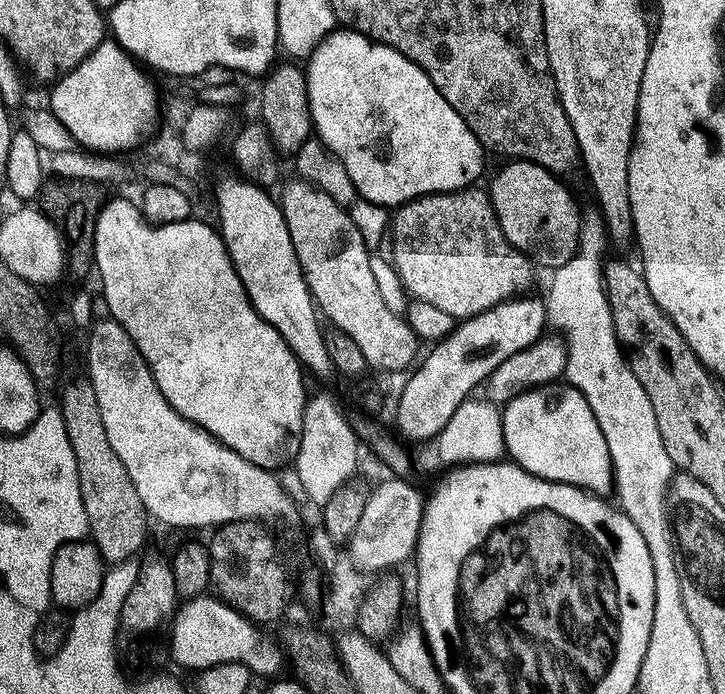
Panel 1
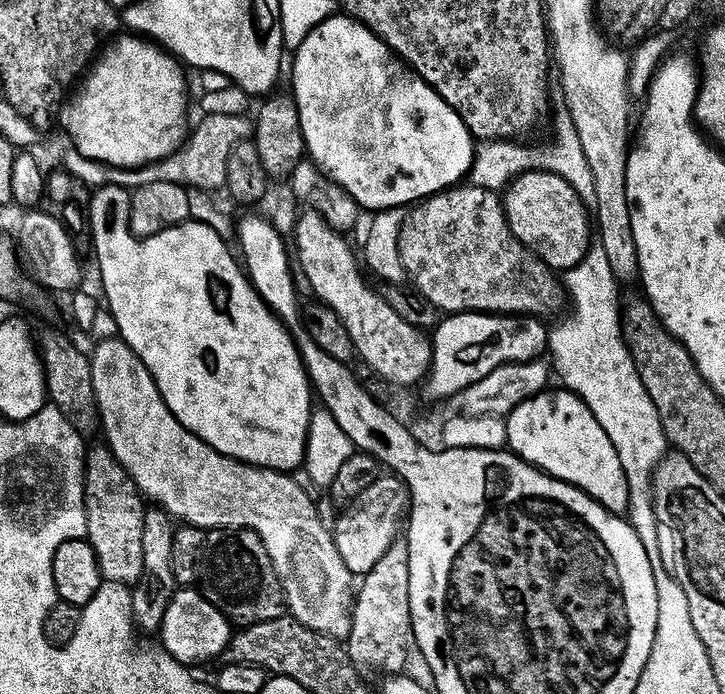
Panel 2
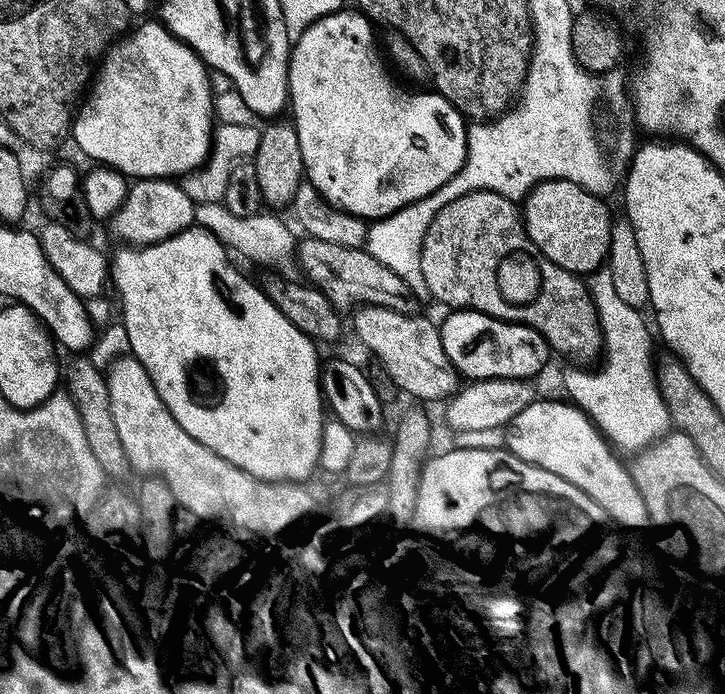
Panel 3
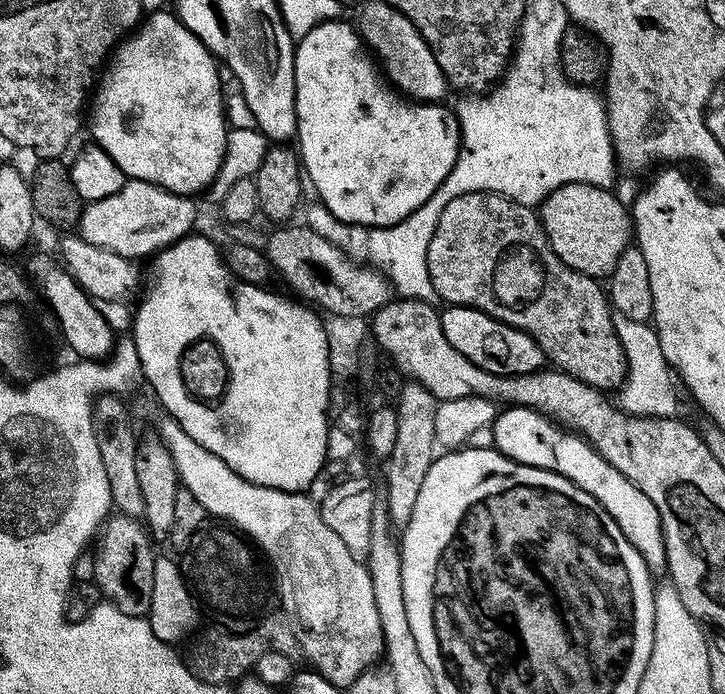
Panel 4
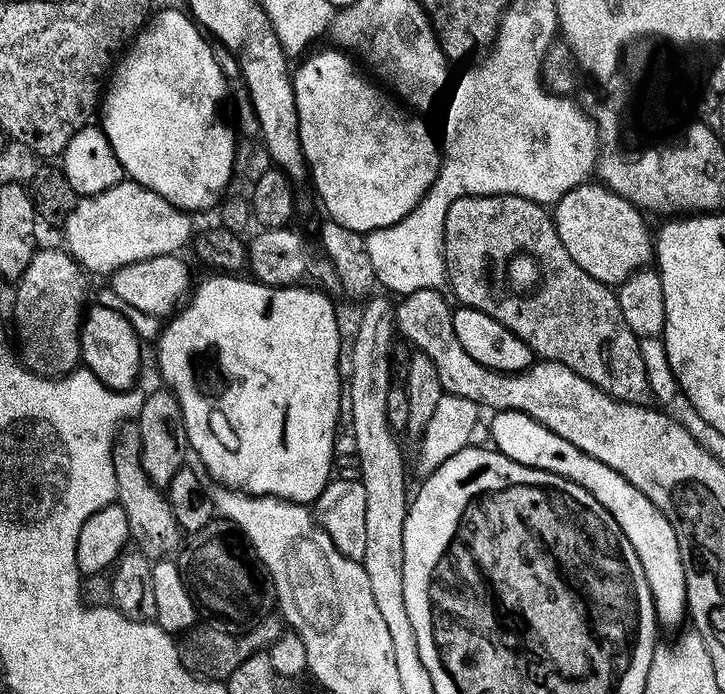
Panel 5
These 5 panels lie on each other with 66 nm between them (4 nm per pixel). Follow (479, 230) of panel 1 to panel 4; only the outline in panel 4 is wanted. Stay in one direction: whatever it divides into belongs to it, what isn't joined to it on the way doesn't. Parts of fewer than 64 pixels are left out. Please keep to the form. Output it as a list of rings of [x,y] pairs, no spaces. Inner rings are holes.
[[[471,192],[454,198],[454,202],[448,203],[442,210],[442,214],[438,218],[438,226],[434,230],[434,238],[430,238],[428,273],[434,282],[437,297],[441,301],[443,299],[448,300],[444,302],[452,306],[477,308],[479,312],[484,312],[487,316],[493,316],[495,320],[501,320],[504,324],[509,324],[526,334],[530,334],[530,338],[534,338],[534,342],[538,342],[538,346],[544,351],[545,357],[551,363],[552,360],[556,363],[553,365],[559,371],[570,374],[576,380],[581,380],[581,382],[589,384],[592,388],[601,390],[609,390],[608,388],[616,390],[624,383],[624,373],[626,371],[624,351],[622,350],[622,342],[616,333],[616,321],[612,306],[608,303],[607,291],[602,287],[601,281],[597,277],[587,276],[570,266],[566,266],[566,262],[562,262],[562,258],[558,258],[558,254],[554,254],[554,250],[544,233],[544,227],[540,225],[539,215],[529,205],[519,204],[508,196],[500,196],[496,192]]]

